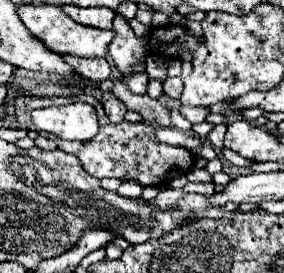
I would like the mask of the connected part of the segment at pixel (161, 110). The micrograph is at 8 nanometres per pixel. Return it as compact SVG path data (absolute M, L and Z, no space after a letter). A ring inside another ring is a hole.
M119 79L113 81L111 91L125 103L127 109L141 113L147 123L157 125L157 127L171 127L171 111L163 107L157 99L151 99L147 93L145 95L131 93L127 87L121 85Z

